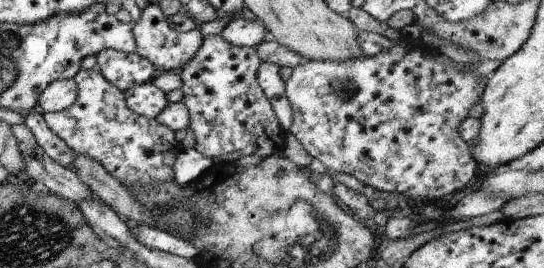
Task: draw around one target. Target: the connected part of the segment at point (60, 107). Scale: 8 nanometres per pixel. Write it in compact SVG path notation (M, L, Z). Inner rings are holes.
M73 78L53 81L41 93L38 110L42 113L64 111L75 103L77 95L77 83Z

